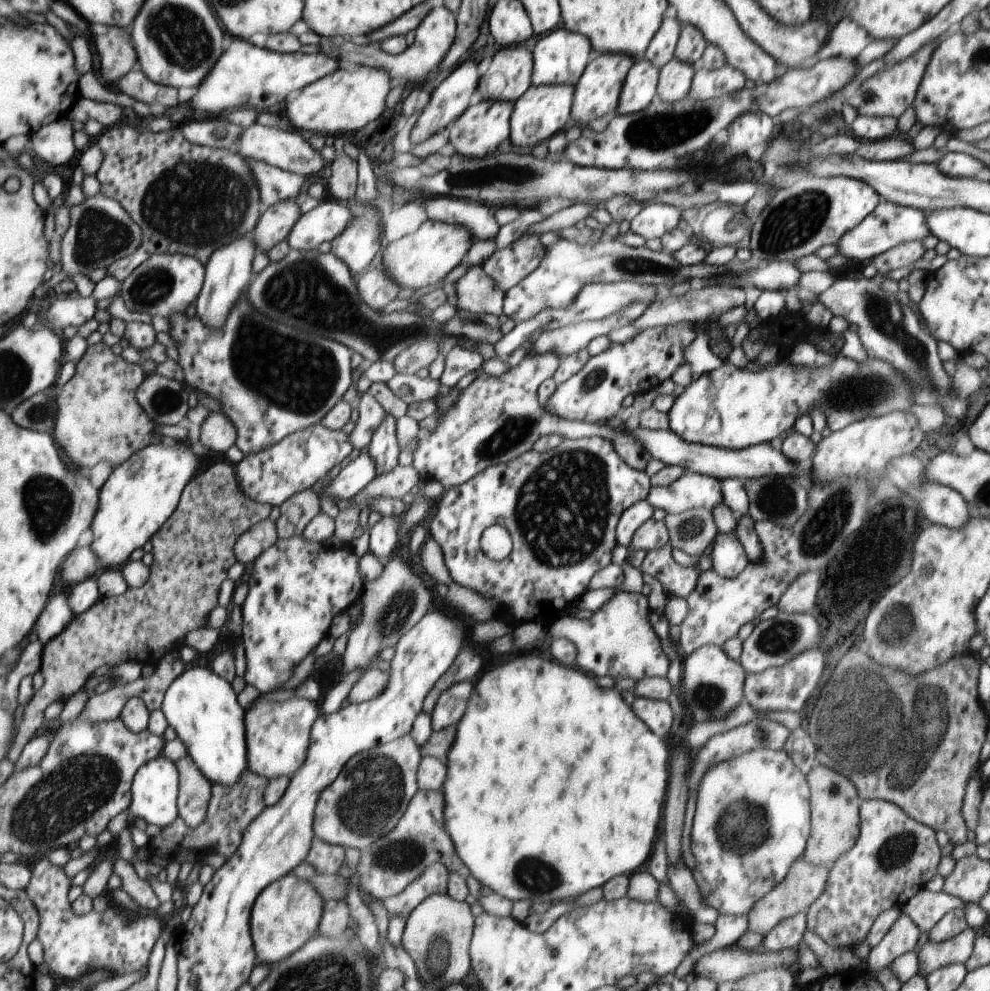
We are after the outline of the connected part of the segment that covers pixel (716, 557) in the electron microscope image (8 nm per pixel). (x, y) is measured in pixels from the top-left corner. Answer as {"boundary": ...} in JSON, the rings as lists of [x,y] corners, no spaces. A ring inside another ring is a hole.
{"boundary":[[[721,533],[708,549],[711,569],[725,578],[733,578],[748,566],[747,553],[734,533]]]}

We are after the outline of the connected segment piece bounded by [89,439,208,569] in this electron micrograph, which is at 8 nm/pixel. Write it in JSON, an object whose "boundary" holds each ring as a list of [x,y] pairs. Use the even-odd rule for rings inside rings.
{"boundary":[[[165,439],[151,443],[147,448],[133,454],[125,464],[118,466],[103,488],[100,489],[101,504],[99,504],[99,510],[97,510],[95,520],[91,524],[93,538],[89,540],[89,545],[97,554],[103,569],[109,569],[113,566],[118,566],[118,569],[121,569],[124,564],[129,562],[133,550],[143,548],[149,540],[151,541],[156,532],[164,528],[164,524],[172,518],[181,502],[185,487],[206,466],[208,465],[205,455],[199,456],[187,444]]]}

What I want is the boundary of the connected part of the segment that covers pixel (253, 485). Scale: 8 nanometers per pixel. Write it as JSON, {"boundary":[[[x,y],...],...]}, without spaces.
{"boundary":[[[322,422],[294,432],[287,438],[244,458],[236,465],[237,482],[243,494],[259,504],[271,504],[280,507],[286,500],[298,492],[312,489],[319,480],[329,476],[329,470],[347,462],[347,454],[354,450],[352,442],[347,442],[345,431],[327,428]]]}

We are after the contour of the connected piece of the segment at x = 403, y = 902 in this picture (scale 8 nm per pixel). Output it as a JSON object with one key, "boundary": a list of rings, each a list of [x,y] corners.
{"boundary":[[[433,862],[431,866],[425,867],[413,880],[400,892],[399,895],[389,897],[382,900],[382,904],[386,912],[390,916],[401,916],[407,919],[409,912],[417,907],[424,899],[433,893],[445,893],[445,886],[447,884],[447,869],[437,862]]]}

